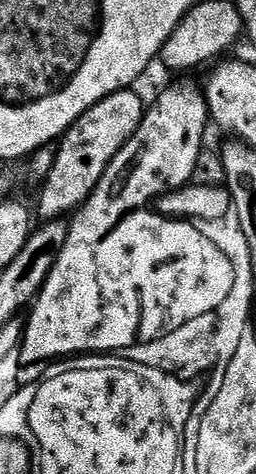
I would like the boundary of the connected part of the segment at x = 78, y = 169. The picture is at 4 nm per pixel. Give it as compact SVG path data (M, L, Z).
M122 88L118 92L108 94L100 102L96 102L96 106L92 106L84 114L80 114L80 118L71 128L62 133L56 144L54 154L54 165L52 170L44 178L46 184L42 188L42 193L38 196L38 208L36 204L36 212L42 215L43 221L60 220L69 217L71 214L78 211L82 204L96 190L100 178L104 177L105 171L116 154L120 153L122 147L135 134L137 127L140 126L141 120L147 112L147 105L142 104L140 97L130 88Z

